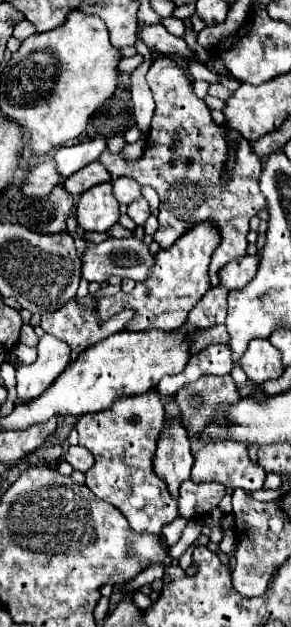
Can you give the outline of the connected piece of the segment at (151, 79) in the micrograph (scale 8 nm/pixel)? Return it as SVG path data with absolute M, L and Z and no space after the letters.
M162 57L152 63L146 79L154 93L156 111L152 117L144 153L138 159L128 161L124 153L110 153L106 149L100 155L100 163L106 165L112 179L132 177L140 185L150 185L158 193L160 227L154 233L154 241L158 241L162 249L172 247L172 243L188 229L192 229L192 225L198 225L206 219L212 219L216 223L222 237L222 243L214 251L210 263L210 285L216 287L218 271L226 263L242 259L246 255L246 235L250 231L250 219L268 209L268 201L258 187L262 161L250 149L250 143L244 143L240 135L232 133L232 143L236 145L236 165L230 173L228 185L224 187L220 183L220 171L224 171L224 163L228 161L230 137L226 135L226 129L214 123L206 103L194 95L192 83L184 69L180 69L172 59Z

